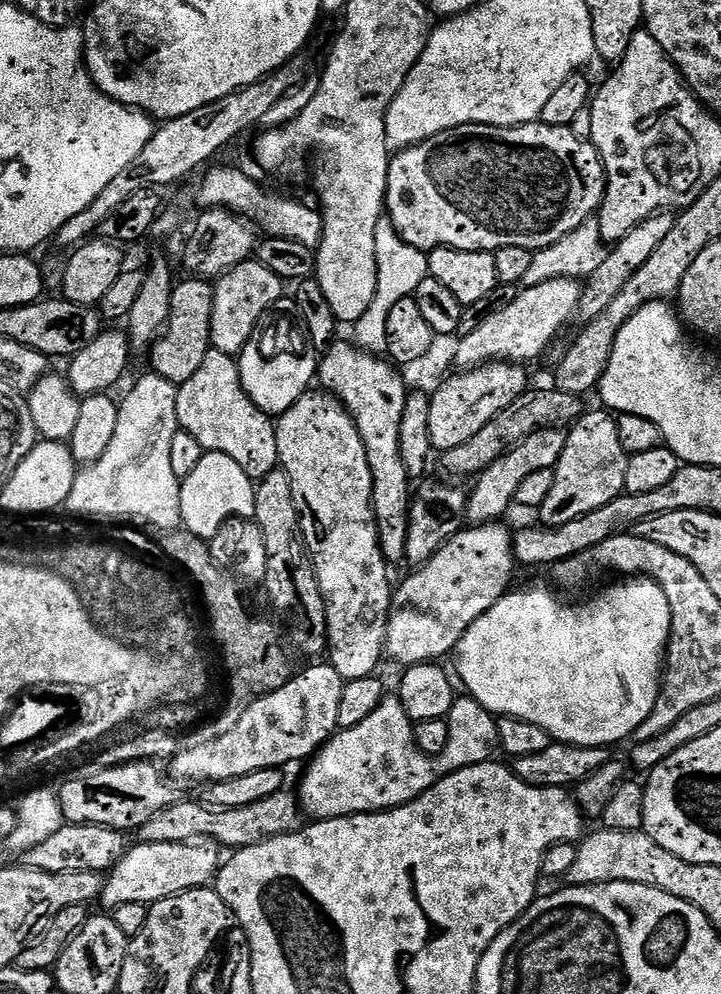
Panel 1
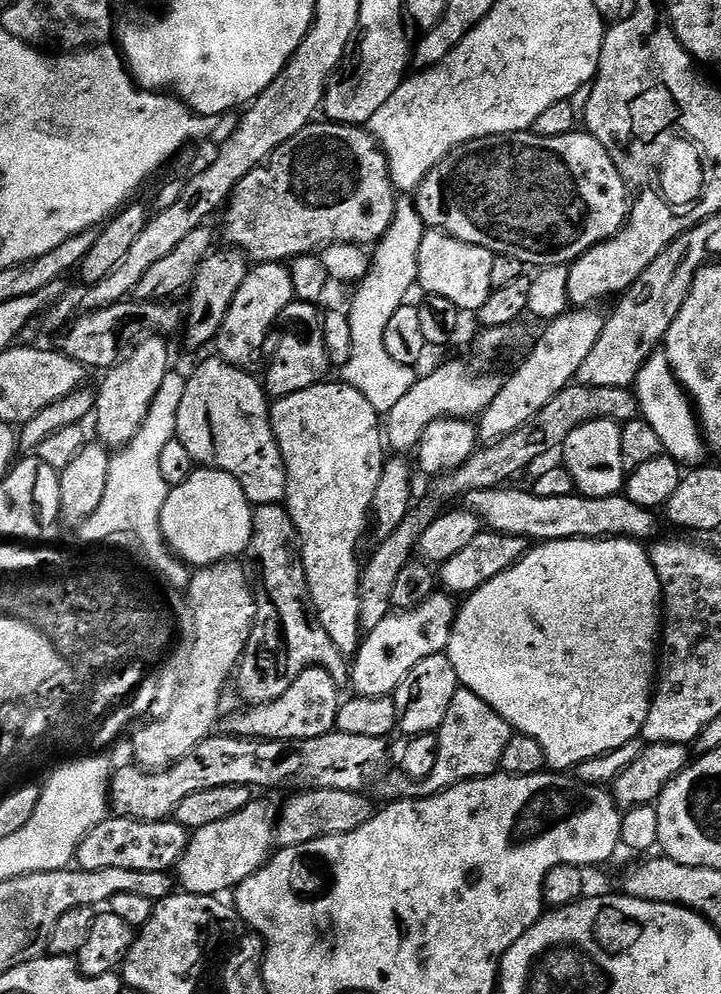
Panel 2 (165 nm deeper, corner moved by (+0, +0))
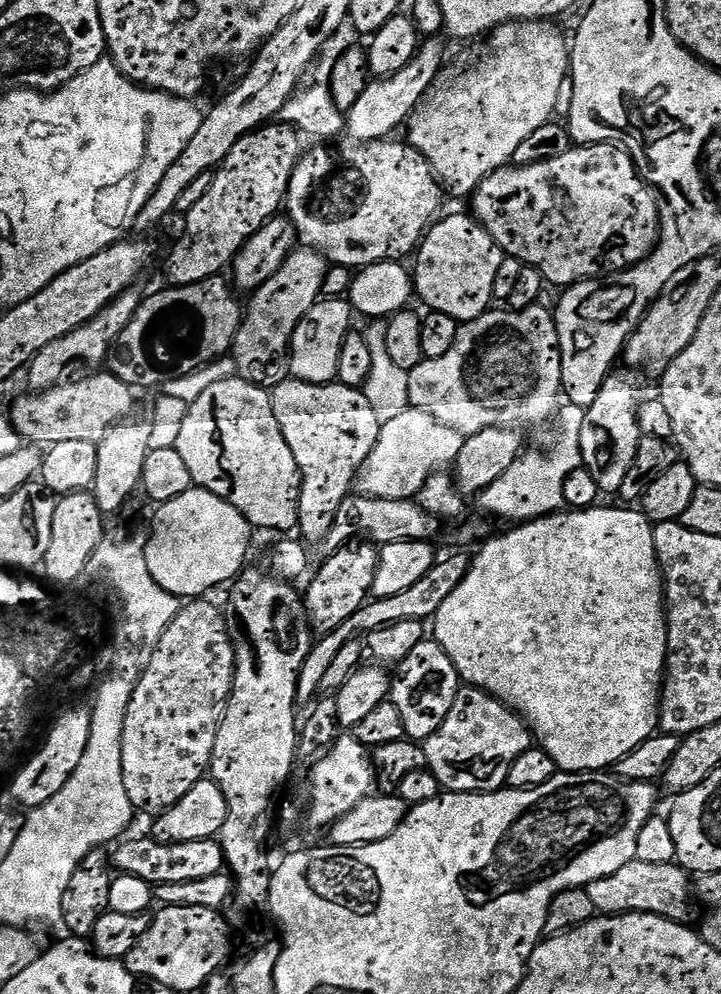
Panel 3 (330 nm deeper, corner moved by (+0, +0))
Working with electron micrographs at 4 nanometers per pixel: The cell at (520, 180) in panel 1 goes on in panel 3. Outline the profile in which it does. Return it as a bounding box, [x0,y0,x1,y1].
[470,144,660,290]

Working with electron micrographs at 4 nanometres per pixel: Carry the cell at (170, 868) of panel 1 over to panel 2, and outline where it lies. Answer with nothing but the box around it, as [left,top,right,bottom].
[174,798,278,897]

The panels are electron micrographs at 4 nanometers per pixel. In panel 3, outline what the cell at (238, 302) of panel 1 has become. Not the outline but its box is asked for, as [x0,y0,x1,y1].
[230,246,329,390]

